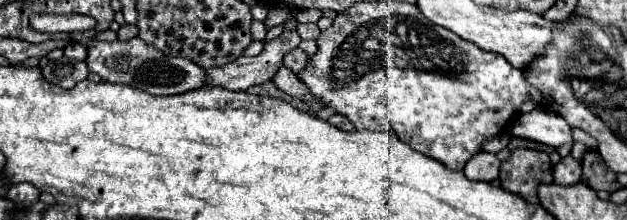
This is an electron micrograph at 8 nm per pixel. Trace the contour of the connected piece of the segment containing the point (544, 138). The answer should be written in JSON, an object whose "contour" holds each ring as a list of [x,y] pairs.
{"contour":[[[542,107],[516,115],[516,119],[508,127],[508,133],[550,145],[554,149],[564,143],[572,143],[570,125],[560,115],[554,115],[552,111],[546,111]]]}

